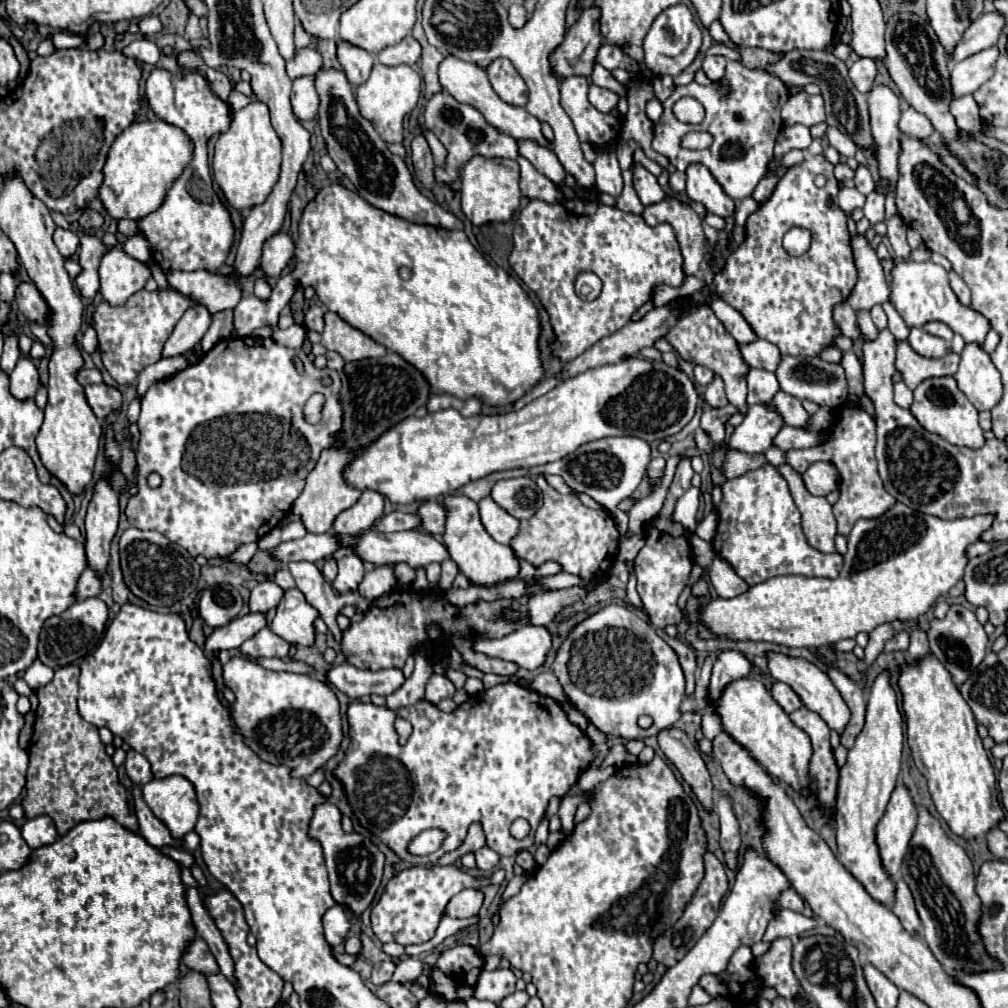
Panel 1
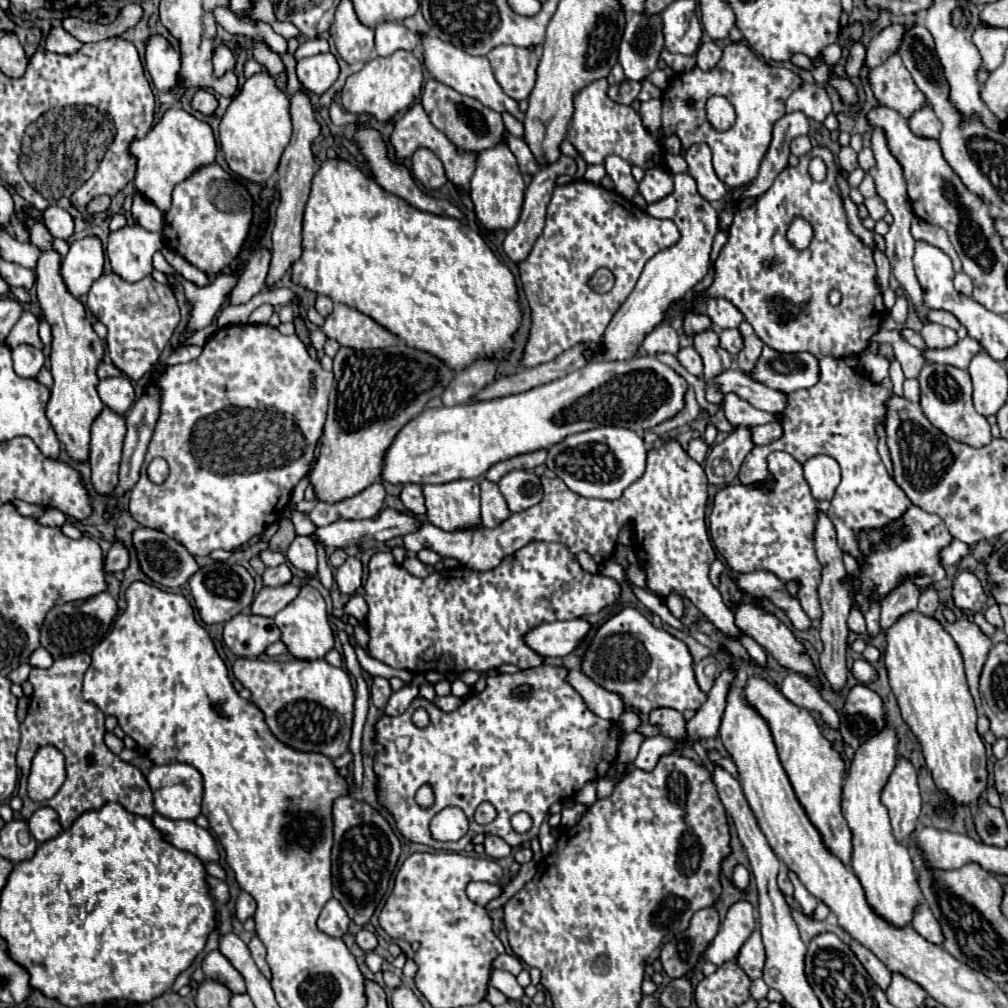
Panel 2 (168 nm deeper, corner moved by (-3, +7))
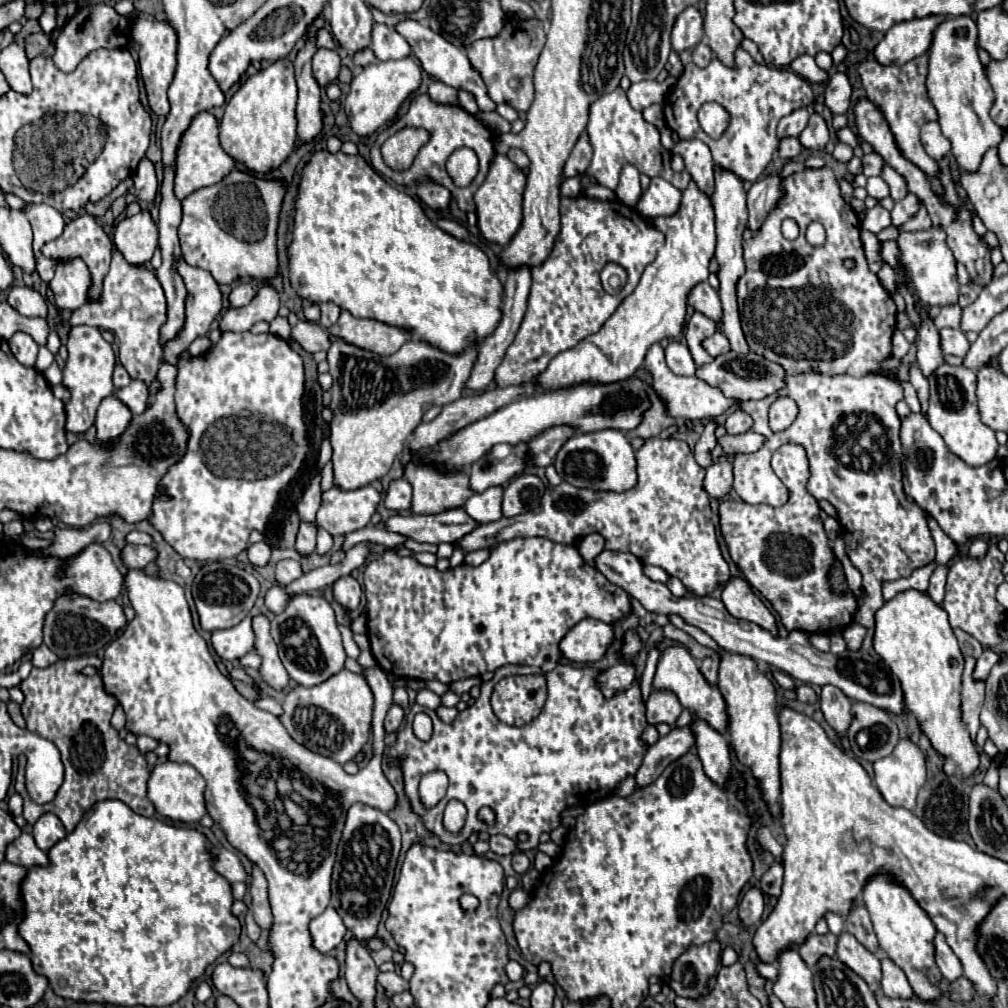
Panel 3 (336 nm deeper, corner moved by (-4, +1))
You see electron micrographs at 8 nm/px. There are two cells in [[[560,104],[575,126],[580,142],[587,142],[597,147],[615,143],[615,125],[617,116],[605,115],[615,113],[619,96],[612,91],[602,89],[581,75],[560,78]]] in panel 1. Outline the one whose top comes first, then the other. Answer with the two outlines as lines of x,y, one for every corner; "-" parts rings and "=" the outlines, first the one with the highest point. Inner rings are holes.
581,75
560,78
560,104
575,126
580,142
597,147
615,143
617,116
605,115
588,101
590,81
=
590,82
588,87
588,101
591,103
592,107
595,107
600,113
615,113
619,99
616,93
602,89
602,87

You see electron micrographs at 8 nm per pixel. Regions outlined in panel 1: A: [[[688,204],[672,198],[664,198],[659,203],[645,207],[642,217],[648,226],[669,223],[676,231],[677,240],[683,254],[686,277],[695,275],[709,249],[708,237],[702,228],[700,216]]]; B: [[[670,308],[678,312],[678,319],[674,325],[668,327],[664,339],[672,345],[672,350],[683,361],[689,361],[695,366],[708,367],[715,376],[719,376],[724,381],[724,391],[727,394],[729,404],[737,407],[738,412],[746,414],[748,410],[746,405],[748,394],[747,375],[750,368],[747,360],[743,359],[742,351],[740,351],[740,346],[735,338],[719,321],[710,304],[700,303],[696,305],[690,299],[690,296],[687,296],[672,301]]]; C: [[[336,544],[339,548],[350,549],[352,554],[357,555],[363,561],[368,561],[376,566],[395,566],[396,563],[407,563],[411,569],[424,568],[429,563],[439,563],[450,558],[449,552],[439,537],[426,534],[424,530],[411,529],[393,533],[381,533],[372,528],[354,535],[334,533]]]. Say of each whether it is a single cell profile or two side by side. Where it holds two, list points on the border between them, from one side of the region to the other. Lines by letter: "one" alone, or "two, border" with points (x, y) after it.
A: one
B: one
C: one

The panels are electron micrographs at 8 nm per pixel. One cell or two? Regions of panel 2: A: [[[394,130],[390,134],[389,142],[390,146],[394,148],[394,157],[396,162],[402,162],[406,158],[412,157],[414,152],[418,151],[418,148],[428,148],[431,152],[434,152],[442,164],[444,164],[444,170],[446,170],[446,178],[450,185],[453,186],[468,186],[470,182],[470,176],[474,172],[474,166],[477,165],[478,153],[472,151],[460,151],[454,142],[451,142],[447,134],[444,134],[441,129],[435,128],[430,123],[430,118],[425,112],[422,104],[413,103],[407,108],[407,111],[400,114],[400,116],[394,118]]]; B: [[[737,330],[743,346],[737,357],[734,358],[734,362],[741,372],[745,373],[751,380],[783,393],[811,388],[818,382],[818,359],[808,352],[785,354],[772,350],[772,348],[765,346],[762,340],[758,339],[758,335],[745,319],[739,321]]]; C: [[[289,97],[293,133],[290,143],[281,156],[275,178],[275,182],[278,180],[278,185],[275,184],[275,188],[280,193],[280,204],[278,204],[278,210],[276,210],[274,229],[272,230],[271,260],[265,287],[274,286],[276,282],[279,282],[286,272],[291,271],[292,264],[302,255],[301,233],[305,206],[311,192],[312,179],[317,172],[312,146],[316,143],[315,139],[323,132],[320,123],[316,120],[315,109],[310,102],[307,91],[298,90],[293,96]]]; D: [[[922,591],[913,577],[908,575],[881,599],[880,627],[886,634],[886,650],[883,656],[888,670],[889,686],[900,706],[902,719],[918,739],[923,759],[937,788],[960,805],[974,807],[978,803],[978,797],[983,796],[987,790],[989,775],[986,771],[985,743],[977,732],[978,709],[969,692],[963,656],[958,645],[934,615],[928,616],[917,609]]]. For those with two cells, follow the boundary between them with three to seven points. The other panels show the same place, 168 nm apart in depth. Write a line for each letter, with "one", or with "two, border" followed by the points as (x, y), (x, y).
A: one
B: two, border (764, 345), (756, 360), (747, 375)
C: one
D: two, border (917, 609), (902, 613), (885, 631)

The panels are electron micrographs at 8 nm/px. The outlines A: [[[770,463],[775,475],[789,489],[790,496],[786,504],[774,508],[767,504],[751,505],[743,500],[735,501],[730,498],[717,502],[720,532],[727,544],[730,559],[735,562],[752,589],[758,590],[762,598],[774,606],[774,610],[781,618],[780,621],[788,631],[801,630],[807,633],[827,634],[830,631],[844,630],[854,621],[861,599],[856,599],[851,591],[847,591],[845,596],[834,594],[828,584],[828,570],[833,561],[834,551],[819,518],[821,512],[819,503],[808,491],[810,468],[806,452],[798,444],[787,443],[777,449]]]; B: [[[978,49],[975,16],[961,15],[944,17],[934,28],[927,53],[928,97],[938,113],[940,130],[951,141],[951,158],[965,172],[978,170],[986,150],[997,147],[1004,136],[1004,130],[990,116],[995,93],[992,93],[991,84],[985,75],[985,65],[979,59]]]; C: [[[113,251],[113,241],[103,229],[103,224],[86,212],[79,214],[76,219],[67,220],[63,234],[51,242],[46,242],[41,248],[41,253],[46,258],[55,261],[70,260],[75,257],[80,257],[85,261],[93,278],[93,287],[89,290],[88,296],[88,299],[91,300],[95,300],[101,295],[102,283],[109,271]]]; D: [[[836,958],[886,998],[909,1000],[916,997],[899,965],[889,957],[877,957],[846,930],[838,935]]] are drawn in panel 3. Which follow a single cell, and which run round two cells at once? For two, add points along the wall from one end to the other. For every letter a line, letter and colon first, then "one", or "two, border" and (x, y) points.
A: one
B: one
C: one
D: two, border (881, 958), (879, 960), (881, 968), (879, 991)

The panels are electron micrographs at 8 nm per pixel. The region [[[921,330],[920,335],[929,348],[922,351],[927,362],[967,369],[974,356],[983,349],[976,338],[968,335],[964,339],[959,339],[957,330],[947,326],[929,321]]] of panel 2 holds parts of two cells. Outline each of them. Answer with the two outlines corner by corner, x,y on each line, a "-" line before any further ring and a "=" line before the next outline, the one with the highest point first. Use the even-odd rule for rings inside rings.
930,321
921,330
920,335
929,349
950,348
959,340
957,330
=
968,335
964,339
959,339
957,344
950,346
950,348
928,349
922,351
922,355
927,362
948,364
956,368
967,369
974,356
977,356
982,349
980,342

